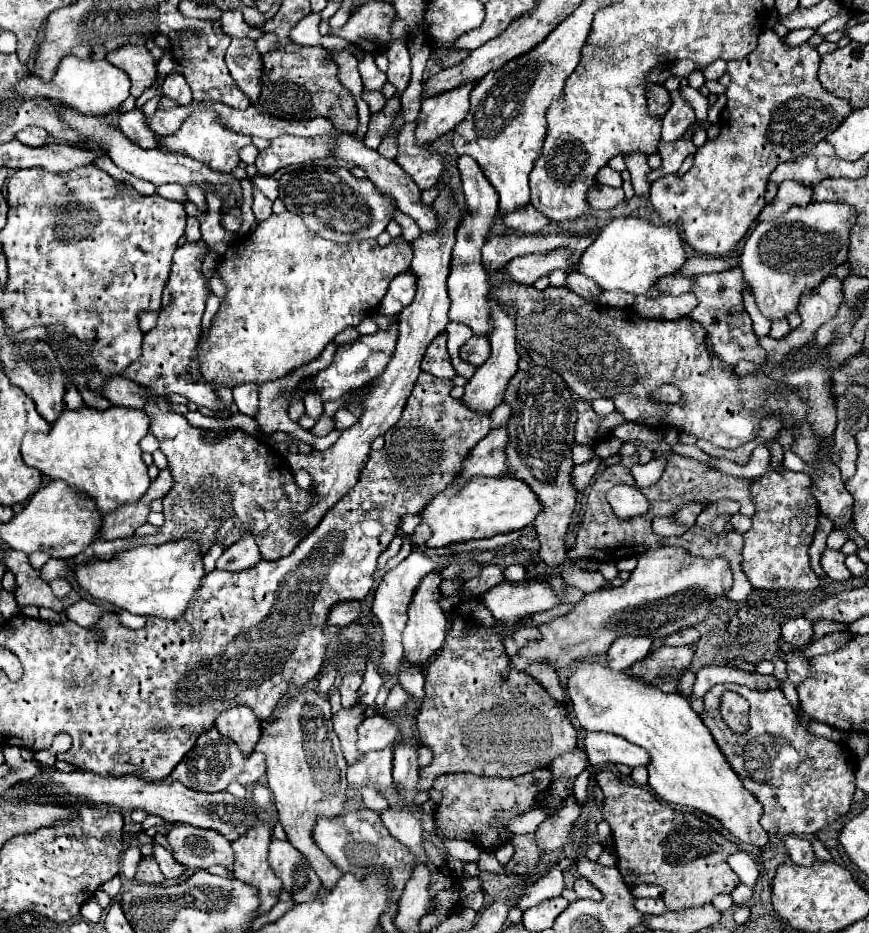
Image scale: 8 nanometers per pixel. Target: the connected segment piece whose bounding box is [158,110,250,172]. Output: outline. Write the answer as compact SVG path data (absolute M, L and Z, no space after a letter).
M196 110L184 120L184 124L180 126L180 130L176 134L160 136L158 142L160 142L162 150L196 158L198 162L206 162L206 166L210 166L212 170L230 172L240 162L238 150L242 146L250 144L250 136L242 136L242 134L236 134L236 132L224 128L222 122L216 118L216 114L212 114L212 110Z

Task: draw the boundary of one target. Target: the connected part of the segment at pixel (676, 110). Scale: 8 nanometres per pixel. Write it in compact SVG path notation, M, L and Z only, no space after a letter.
M678 90L670 92L670 96L672 96L672 106L662 118L662 122L664 122L664 126L662 126L662 142L674 142L674 140L682 138L682 134L696 120L692 106L688 106L682 100Z

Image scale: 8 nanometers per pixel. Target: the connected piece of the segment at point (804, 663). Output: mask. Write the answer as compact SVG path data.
M780 652L780 654L782 654L782 656L786 658L786 662L788 662L788 678L790 678L792 684L798 686L800 680L806 680L806 678L808 678L810 672L810 664L808 660L800 654L784 654L784 652Z

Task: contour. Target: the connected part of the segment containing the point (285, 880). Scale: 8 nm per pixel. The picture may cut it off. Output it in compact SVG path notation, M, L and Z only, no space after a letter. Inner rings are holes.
M274 838L270 842L268 862L274 874L282 880L284 890L288 890L298 904L314 900L322 882L308 866L308 860L300 854L300 850L296 850L288 840Z

